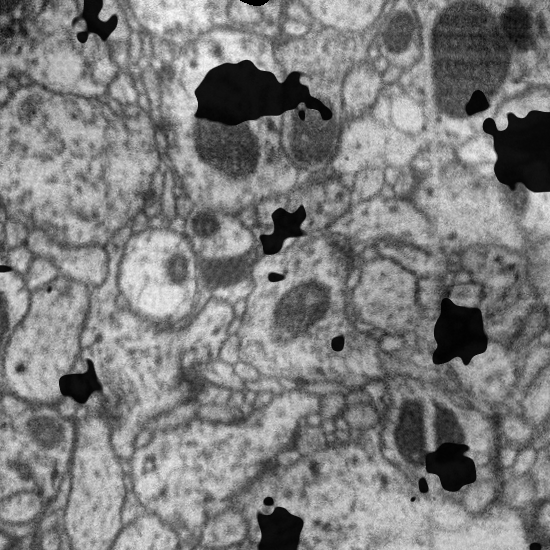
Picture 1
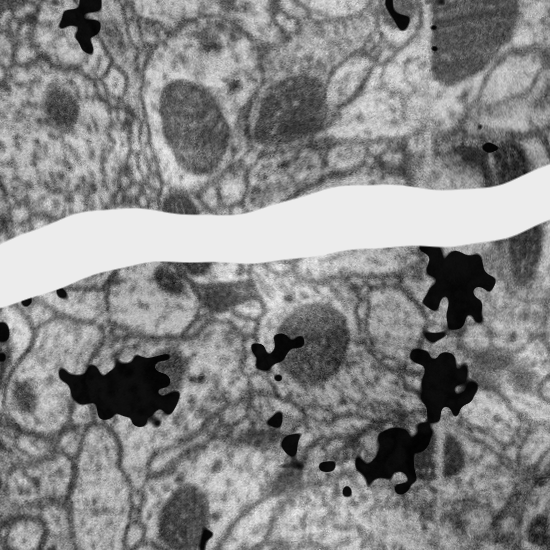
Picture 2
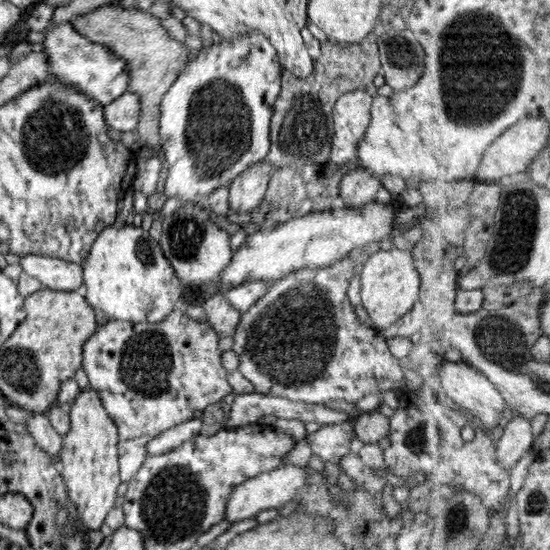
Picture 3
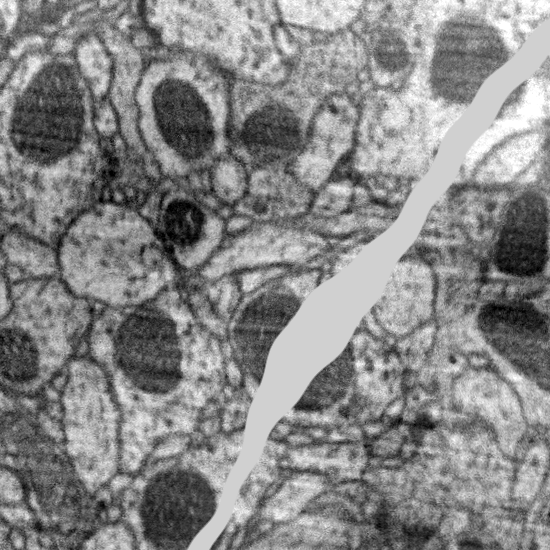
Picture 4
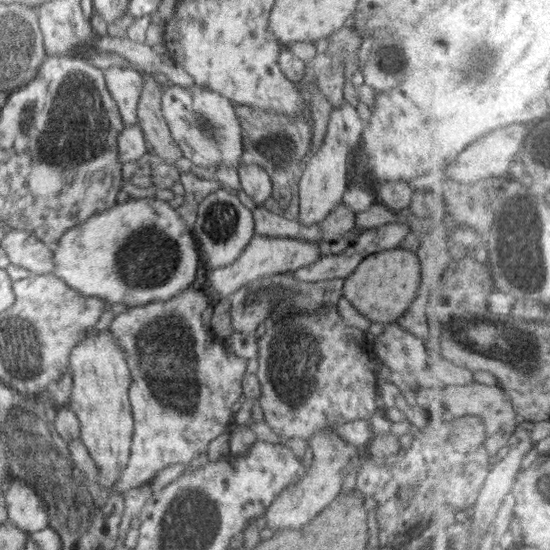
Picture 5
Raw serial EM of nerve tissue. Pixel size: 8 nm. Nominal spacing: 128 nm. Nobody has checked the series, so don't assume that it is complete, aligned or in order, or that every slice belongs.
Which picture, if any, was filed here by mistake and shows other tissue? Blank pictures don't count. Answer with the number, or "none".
none

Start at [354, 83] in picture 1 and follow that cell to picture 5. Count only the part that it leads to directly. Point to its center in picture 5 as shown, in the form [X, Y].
[322, 186]

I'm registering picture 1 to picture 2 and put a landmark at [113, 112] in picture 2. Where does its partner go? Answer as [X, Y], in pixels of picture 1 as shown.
[124, 132]

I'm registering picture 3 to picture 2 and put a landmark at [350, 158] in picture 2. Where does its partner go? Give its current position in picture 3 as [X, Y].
[369, 182]

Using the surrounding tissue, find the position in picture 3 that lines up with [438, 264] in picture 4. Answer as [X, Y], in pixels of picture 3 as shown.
[430, 262]

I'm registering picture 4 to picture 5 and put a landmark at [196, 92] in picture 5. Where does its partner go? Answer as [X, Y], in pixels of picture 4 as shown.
[174, 71]

